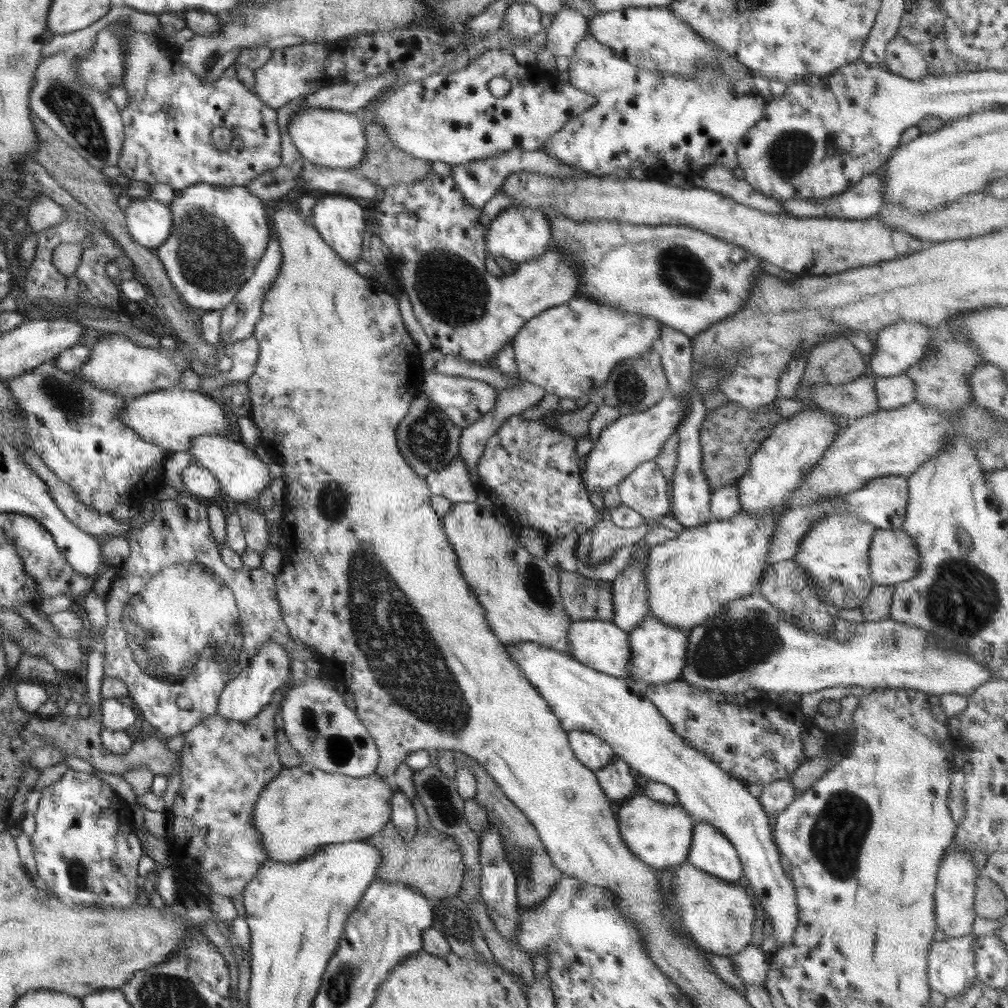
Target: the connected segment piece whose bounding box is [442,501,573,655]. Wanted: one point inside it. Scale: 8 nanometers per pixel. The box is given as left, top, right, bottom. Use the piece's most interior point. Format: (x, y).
(520, 593)

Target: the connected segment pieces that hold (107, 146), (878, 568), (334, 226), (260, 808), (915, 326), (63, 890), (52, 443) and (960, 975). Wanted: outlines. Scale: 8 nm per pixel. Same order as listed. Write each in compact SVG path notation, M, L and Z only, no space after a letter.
M56 52L42 59L37 68L37 84L33 86L29 106L47 127L76 150L88 164L98 170L116 166L124 144L124 123L120 109L109 94L102 94L80 82L76 74L76 61L75 57L70 58L64 52Z
M878 529L869 550L870 577L876 585L898 585L920 570L916 541L900 529Z
M330 194L316 200L312 207L312 222L324 242L348 264L354 266L362 258L362 236L364 236L364 210L357 199L341 194Z
M304 762L292 768L283 767L278 777L262 790L253 811L253 826L262 835L261 840L268 852L269 860L298 862L313 856L326 845L364 840L382 831L391 821L390 798L395 787L394 783L393 777L379 777L376 772L354 778L329 773Z
M900 320L878 333L878 348L870 355L873 376L888 378L903 374L924 355L935 331L919 322Z
M67 770L51 786L42 790L35 813L36 829L29 835L33 847L35 874L52 890L54 896L68 896L74 904L98 908L128 908L136 900L136 862L142 858L140 840L134 832L132 808L121 796L116 796L106 783L94 774Z
M52 360L12 378L8 384L15 400L24 410L35 454L62 482L70 485L75 498L88 508L100 514L111 514L124 496L142 498L157 492L167 482L164 465L172 452L168 448L145 442L130 425L118 419L129 401L127 397L110 389L93 386L92 382L79 378L78 369L65 372Z
M972 933L932 943L927 960L927 978L931 991L953 997L974 983L974 940L976 935Z

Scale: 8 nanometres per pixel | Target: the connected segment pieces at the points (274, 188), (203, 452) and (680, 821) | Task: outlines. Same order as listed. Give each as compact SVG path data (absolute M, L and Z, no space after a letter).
M306 97L298 98L289 104L277 109L278 130L280 131L281 162L271 172L263 172L246 185L248 190L264 202L274 203L283 195L290 192L294 186L294 179L302 172L305 160L298 152L289 135L288 124L292 114L305 100Z
M222 436L198 437L191 443L188 452L192 455L192 462L200 463L204 469L214 473L220 481L222 492L239 503L258 500L258 496L269 488L273 481L269 465L255 454L252 446L239 439L232 442Z
M645 795L631 796L616 804L615 810L620 835L639 860L659 870L665 866L687 863L696 823L686 810L679 805L661 804Z

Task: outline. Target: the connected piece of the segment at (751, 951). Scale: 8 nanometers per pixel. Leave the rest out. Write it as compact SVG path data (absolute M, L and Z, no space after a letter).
M750 944L740 952L731 956L736 974L742 978L746 986L760 986L765 988L766 974L768 974L769 955L761 947Z

